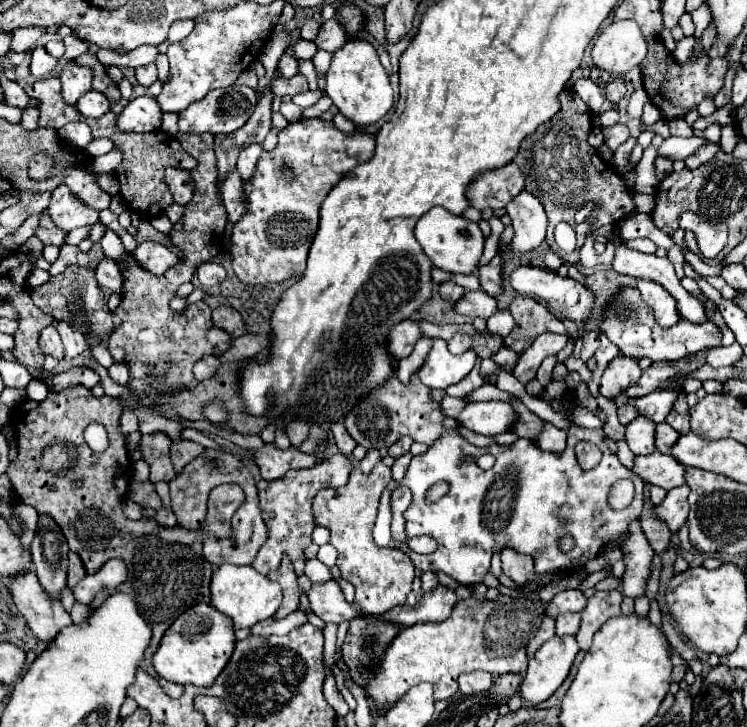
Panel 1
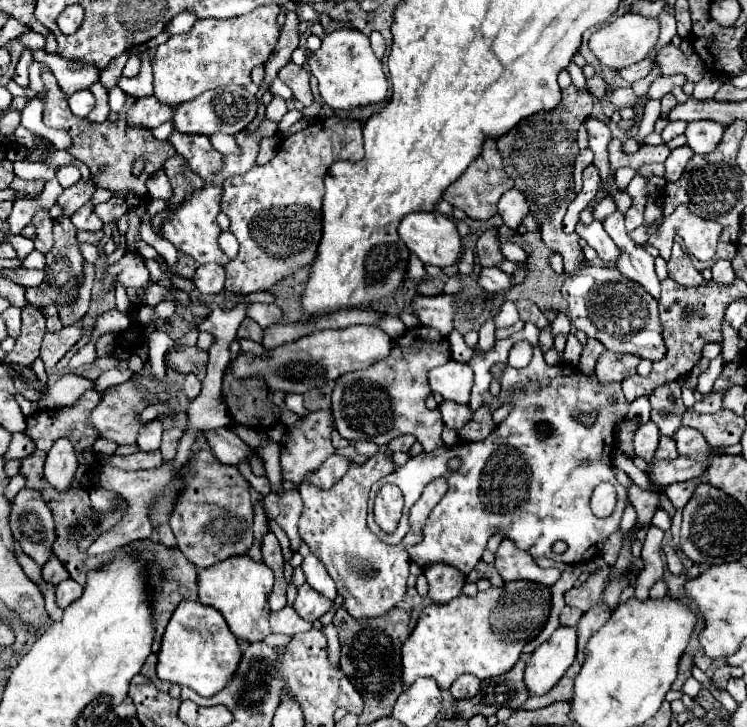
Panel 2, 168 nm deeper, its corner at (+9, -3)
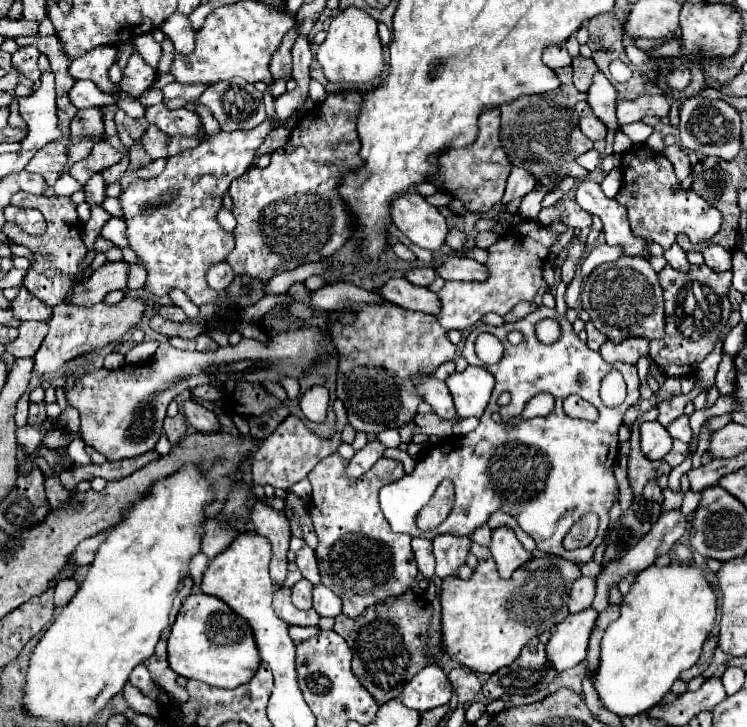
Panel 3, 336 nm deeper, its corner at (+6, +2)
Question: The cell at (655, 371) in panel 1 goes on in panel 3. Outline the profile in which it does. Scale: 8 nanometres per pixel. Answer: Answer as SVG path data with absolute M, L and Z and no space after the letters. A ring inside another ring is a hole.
M665 266L659 272L665 296L665 338L653 340L649 346L651 360L665 376L693 376L719 340L719 330L727 324L731 302L727 298L731 286L731 270L715 272L703 266L691 266L687 272Z

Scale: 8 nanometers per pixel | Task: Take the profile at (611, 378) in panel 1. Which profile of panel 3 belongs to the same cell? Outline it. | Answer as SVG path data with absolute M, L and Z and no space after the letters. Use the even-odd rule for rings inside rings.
M633 336L633 338L619 342L619 344L607 340L599 352L601 352L603 360L607 360L607 362L631 362L631 364L635 364L641 356L647 354L647 348L649 348L647 338Z

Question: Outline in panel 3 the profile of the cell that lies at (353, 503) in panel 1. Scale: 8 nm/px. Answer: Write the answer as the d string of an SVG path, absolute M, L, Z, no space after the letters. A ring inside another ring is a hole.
M331 454L309 472L313 486L309 516L319 538L317 562L321 582L343 600L343 614L355 618L365 608L403 594L411 588L419 570L411 550L411 536L397 534L389 528L377 500L381 486L405 476L403 464L399 460L381 458L359 478L347 478L345 468L347 460L339 454Z

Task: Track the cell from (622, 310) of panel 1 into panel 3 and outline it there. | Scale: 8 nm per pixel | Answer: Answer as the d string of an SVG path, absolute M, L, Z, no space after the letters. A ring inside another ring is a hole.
M623 256L611 264L601 264L595 268L595 272L583 280L581 302L583 310L589 312L595 328L613 342L621 342L629 336L643 336L649 340L663 338L663 292L657 280L657 272L641 256Z

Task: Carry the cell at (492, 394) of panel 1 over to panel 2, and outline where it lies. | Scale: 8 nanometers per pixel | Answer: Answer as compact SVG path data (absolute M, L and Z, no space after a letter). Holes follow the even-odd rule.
M424 325L408 329L394 341L390 357L370 365L368 369L338 377L332 391L332 413L338 433L352 443L372 441L376 445L386 445L402 435L414 435L416 441L424 445L426 453L444 445L440 439L444 429L440 409L428 409L424 401L430 395L426 373L438 365L444 365L448 359L450 345L446 337Z

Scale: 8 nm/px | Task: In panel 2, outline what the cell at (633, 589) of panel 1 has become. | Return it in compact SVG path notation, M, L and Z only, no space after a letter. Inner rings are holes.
M628 503L626 509L624 509L624 515L622 515L622 523L620 523L622 539L628 537L628 531L634 527L634 523L636 523L636 511L634 511L634 507Z

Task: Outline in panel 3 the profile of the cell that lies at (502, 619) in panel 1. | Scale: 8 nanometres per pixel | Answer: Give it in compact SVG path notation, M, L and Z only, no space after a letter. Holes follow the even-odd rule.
M533 558L519 566L509 580L499 578L495 560L479 560L469 580L447 578L441 586L441 606L443 606L443 646L449 658L455 658L459 664L473 672L493 674L503 666L509 666L517 660L521 648L535 636L539 636L545 628L551 630L555 624L567 618L567 600L573 582L581 576L581 566L569 562L565 558Z

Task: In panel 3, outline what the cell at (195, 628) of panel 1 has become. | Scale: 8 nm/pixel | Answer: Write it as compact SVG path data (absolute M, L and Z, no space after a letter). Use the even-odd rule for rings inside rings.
M209 594L187 596L171 628L167 652L173 672L189 680L201 680L219 688L237 688L247 684L261 664L251 626L239 618L223 600Z

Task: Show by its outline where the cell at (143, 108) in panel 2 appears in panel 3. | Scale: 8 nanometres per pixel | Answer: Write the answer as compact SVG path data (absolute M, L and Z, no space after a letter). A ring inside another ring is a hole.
M173 82L173 84L167 84L163 88L163 94L165 94L165 106L175 110L175 108L181 108L183 104L187 102L195 102L203 90L207 88L209 84L179 84L179 82Z

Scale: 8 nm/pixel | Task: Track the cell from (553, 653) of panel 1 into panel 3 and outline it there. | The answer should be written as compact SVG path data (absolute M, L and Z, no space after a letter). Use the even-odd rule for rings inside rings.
M587 608L577 614L569 614L557 624L547 644L547 656L551 656L551 664L555 664L557 672L573 668L585 660L589 636L597 616L597 610Z

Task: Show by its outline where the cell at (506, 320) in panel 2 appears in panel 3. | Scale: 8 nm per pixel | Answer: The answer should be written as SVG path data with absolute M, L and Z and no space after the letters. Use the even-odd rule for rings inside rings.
M525 220L525 222L519 222L519 224L511 226L511 228L507 228L503 232L503 236L493 246L487 248L489 258L487 258L485 266L489 268L489 276L487 276L485 282L445 282L445 286L439 290L441 310L435 314L439 324L445 330L465 330L465 328L471 328L471 326L479 324L481 316L485 316L487 312L495 312L499 316L505 316L515 304L519 304L519 302L533 302L537 290L543 284L543 264L545 264L545 258L549 256L551 246L557 240L559 240L559 234L553 228L543 226L539 222L533 222L533 220Z

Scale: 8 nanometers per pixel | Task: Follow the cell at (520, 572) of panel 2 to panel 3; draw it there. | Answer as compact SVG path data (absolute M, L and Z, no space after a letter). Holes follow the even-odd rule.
M499 526L491 532L491 544L489 550L497 562L497 570L501 578L511 578L511 574L531 560L531 552L527 552L521 542L515 538L515 532L509 526Z

